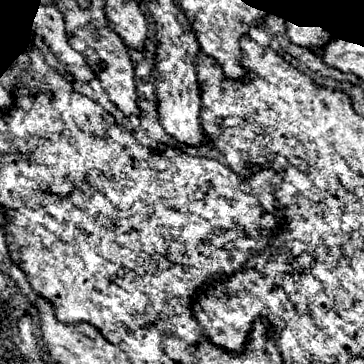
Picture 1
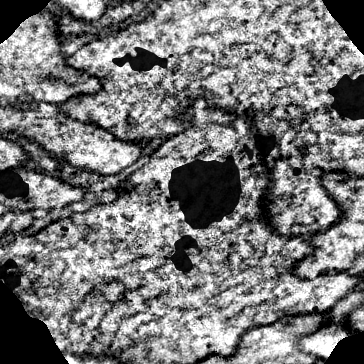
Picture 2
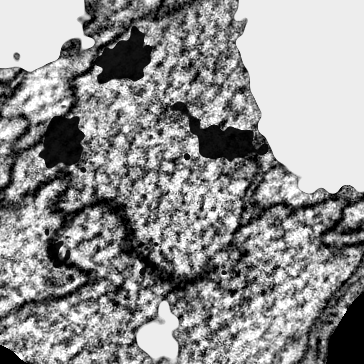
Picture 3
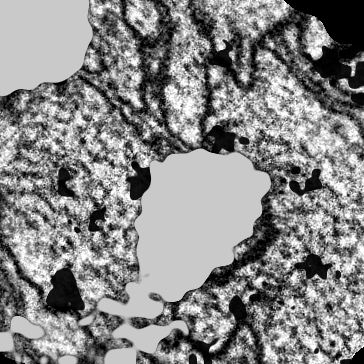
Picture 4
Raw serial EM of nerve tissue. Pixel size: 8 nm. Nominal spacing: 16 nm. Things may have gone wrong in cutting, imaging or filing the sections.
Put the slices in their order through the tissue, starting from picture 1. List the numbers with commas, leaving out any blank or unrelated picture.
1, 2, 4, 3

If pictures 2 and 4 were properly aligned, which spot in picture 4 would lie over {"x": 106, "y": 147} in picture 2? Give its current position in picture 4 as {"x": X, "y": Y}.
{"x": 192, "y": 114}

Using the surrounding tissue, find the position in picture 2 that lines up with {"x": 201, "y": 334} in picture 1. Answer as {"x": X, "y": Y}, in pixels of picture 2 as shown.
{"x": 309, "y": 238}

